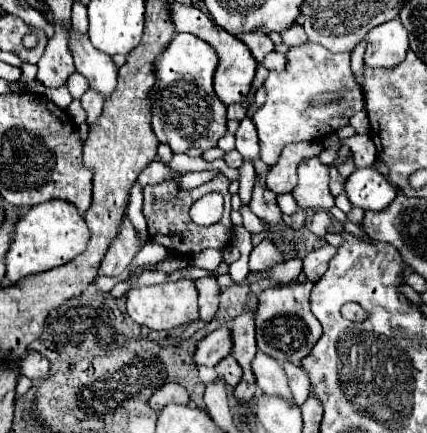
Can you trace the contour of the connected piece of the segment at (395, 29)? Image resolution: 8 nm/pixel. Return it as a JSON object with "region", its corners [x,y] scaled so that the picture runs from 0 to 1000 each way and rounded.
{"region":[[[927,39],[862,72],[852,99],[857,99],[857,122],[852,122],[857,155],[918,159],[932,155],[951,132],[956,76],[937,53],[937,44]]]}

